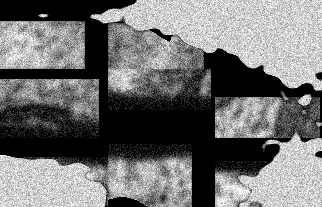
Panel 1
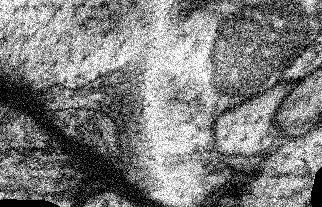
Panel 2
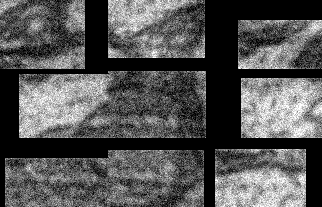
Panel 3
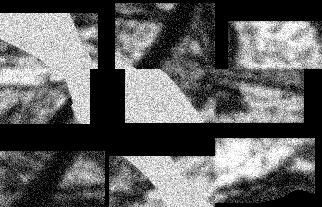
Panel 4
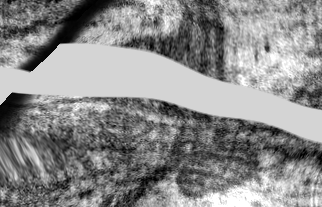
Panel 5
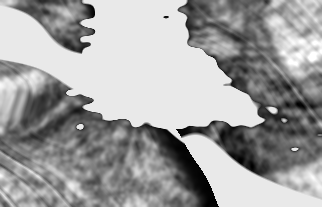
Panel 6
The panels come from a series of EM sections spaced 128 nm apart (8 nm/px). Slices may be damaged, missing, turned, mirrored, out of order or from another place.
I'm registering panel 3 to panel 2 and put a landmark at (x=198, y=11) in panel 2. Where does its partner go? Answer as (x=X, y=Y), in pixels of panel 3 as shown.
(x=270, y=48)

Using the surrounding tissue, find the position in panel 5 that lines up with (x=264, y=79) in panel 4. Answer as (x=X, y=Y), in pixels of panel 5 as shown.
(x=253, y=153)

